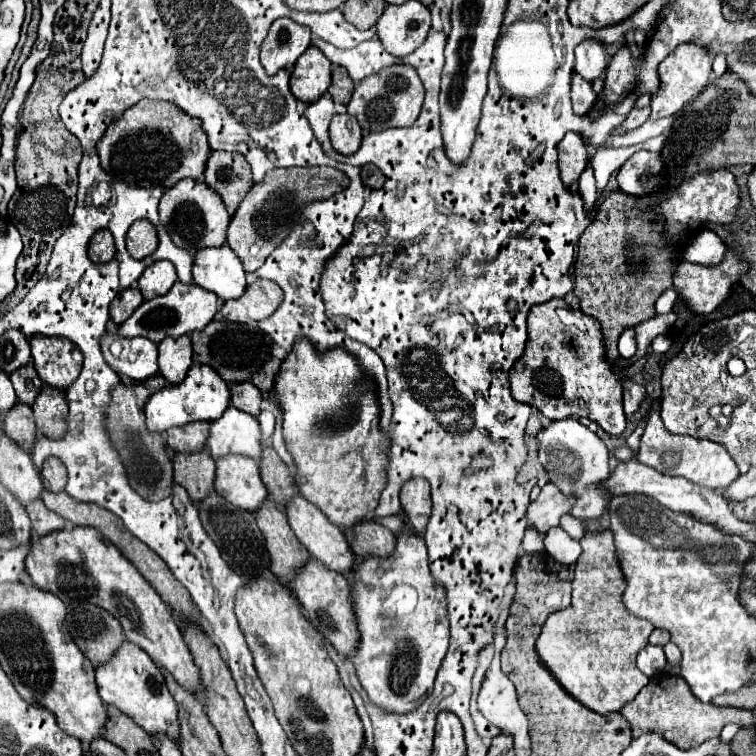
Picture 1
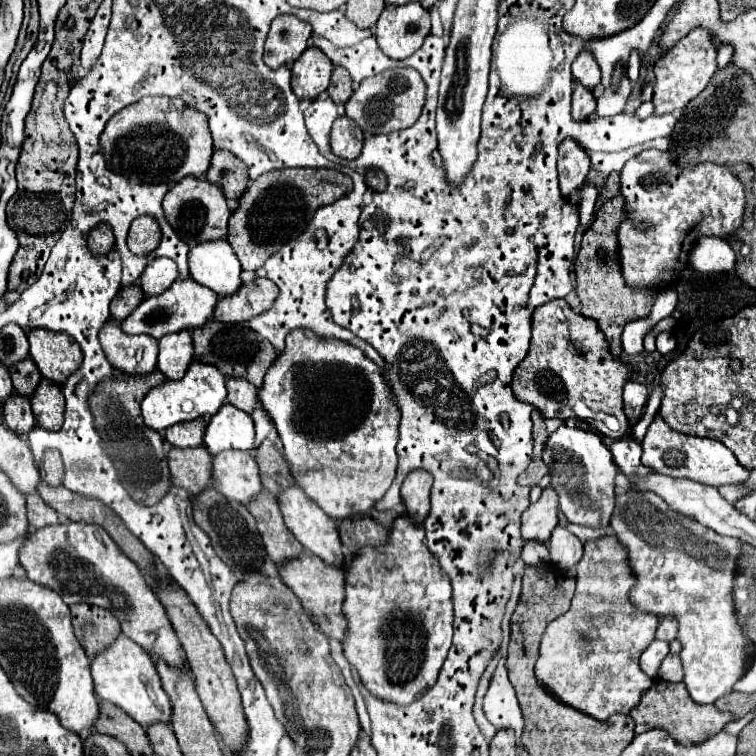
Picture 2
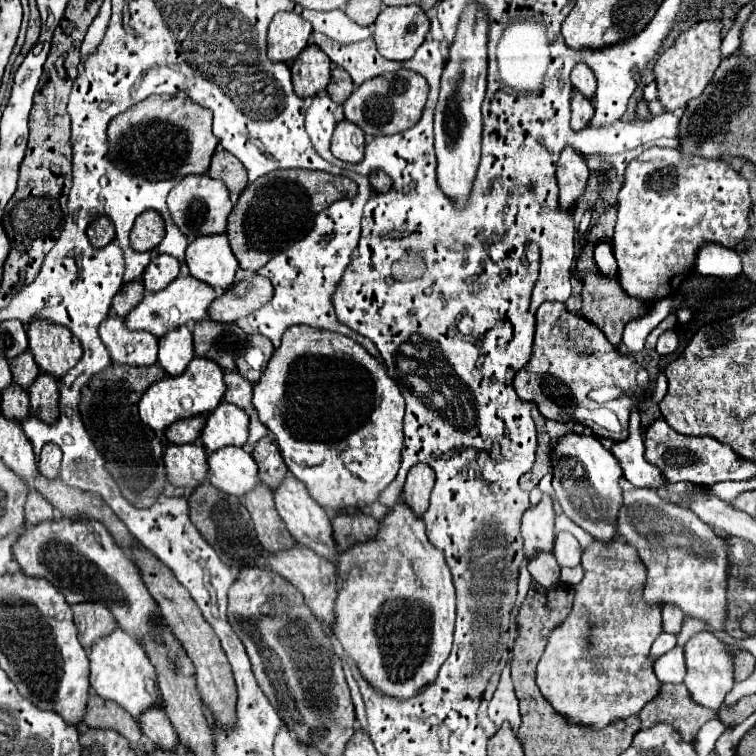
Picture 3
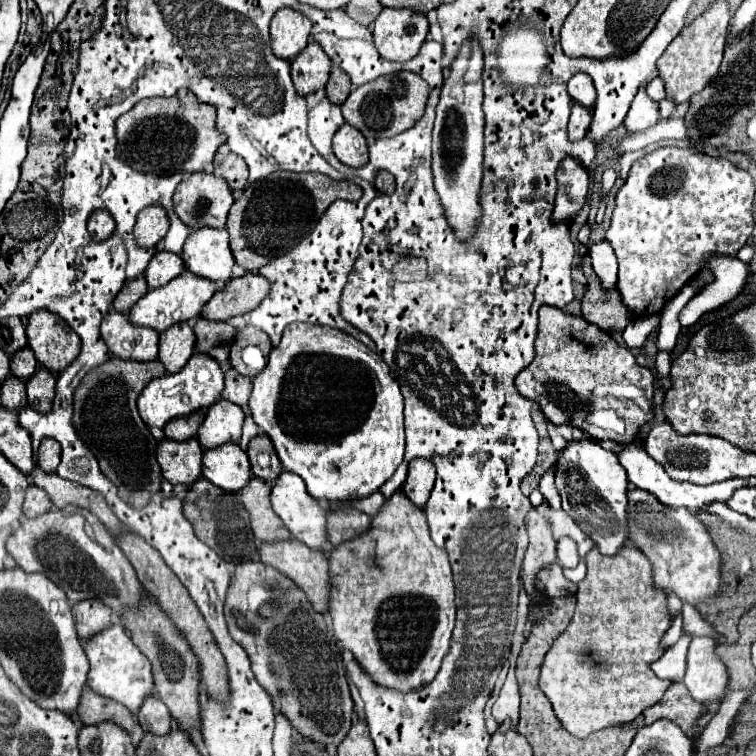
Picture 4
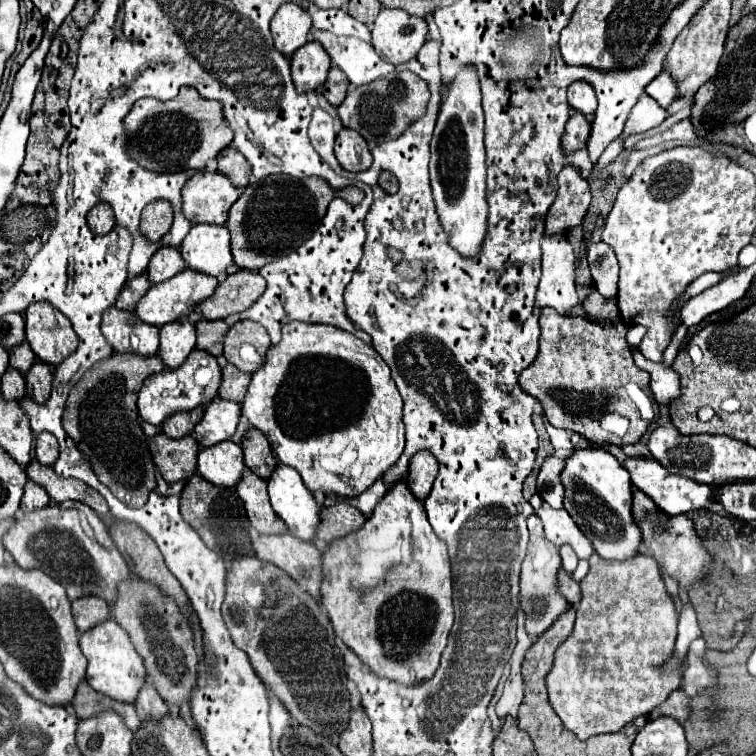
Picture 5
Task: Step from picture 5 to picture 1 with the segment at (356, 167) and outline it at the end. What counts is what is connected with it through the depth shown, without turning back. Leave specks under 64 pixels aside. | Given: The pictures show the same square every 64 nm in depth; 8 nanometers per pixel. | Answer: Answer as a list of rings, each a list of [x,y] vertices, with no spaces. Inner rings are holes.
[[[336,114],[330,124],[330,140],[332,148],[344,156],[354,154],[360,148],[362,132],[356,118],[350,114]]]

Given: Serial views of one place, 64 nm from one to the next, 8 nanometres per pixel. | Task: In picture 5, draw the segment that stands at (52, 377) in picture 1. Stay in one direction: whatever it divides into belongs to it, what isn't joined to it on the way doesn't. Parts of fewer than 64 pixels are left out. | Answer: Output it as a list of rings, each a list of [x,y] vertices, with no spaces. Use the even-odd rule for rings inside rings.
[[[34,302],[24,312],[26,340],[38,360],[56,366],[76,350],[76,332],[70,320],[48,302]]]

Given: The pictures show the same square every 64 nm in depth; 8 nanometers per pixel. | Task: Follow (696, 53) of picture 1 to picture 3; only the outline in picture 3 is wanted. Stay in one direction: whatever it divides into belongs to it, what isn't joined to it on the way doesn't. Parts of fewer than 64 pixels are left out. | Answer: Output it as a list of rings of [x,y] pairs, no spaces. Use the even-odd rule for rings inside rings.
[[[700,20],[688,30],[680,32],[670,48],[666,48],[654,64],[654,74],[658,82],[658,98],[668,112],[686,106],[688,100],[702,94],[706,84],[712,80],[716,68],[720,66],[720,44],[722,44],[722,20]]]

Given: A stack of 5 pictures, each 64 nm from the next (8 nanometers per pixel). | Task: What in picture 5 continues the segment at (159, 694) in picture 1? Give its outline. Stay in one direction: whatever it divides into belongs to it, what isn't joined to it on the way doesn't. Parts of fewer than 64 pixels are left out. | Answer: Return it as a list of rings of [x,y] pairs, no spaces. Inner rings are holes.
[[[106,620],[80,634],[80,648],[88,660],[88,670],[86,670],[88,684],[100,694],[106,694],[114,700],[134,702],[140,686],[146,680],[146,670],[142,658],[136,654],[130,642],[130,636],[114,620]]]

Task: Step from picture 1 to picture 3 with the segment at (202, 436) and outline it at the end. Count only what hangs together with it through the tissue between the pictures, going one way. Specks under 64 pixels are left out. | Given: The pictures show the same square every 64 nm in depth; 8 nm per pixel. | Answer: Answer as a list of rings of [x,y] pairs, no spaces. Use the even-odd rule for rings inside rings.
[[[198,414],[194,418],[184,418],[184,420],[176,420],[174,424],[170,424],[164,434],[168,438],[168,442],[172,444],[190,444],[196,442],[200,436],[200,430],[204,428],[206,416]]]

